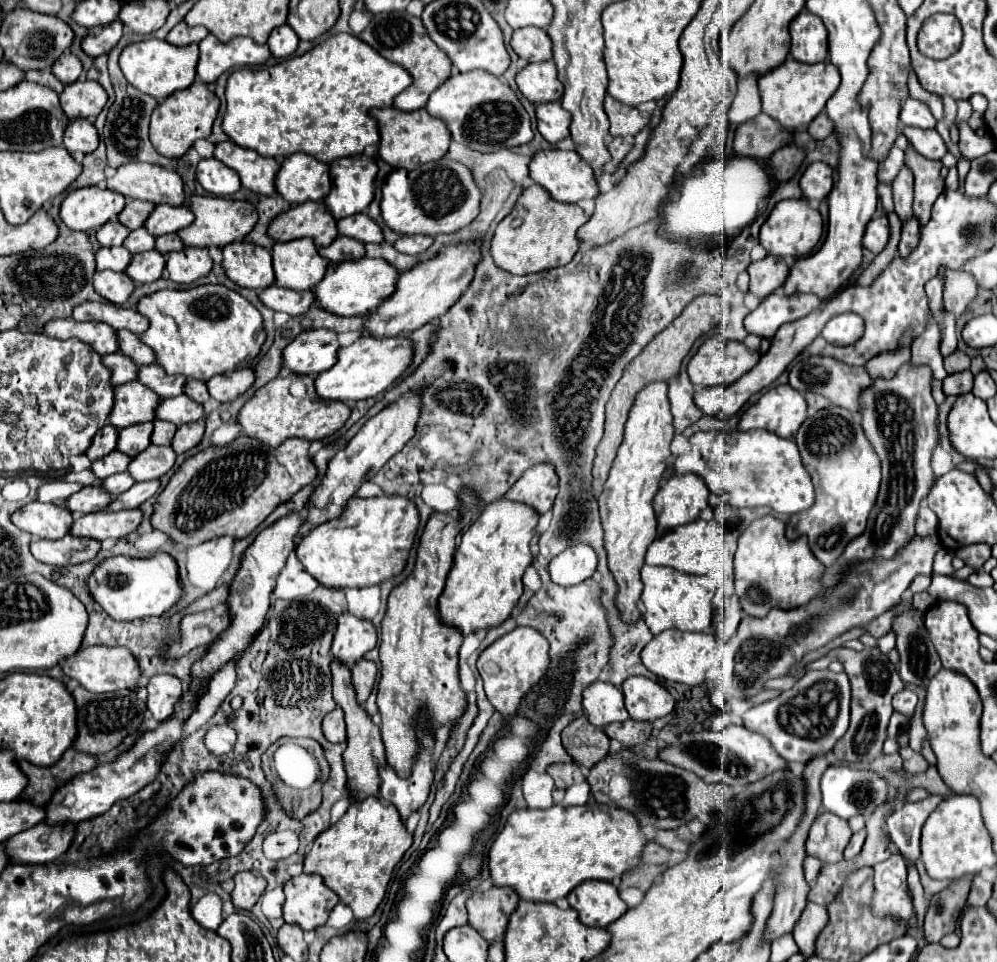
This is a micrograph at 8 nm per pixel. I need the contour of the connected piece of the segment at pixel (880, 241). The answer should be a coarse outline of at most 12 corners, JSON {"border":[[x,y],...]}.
{"border":[[874,216],[864,232],[864,248],[884,250],[890,236],[888,218]]}

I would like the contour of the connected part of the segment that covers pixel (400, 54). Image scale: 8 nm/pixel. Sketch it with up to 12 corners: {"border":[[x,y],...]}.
{"border":[[408,12],[372,16],[358,38],[412,84],[396,110],[424,108],[450,58]]}

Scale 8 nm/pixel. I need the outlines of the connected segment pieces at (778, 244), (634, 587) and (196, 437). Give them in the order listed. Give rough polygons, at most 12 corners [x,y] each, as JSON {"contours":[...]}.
{"contours":[[[782,200],[760,228],[774,256],[806,256],[822,216],[806,200]],[[668,384],[644,386],[600,494],[626,622],[672,456]],[[204,420],[178,426],[172,448],[182,454],[204,434]]]}

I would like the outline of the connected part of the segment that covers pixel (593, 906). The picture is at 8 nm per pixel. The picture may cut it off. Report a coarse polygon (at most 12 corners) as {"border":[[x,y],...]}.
{"border":[[586,880],[568,894],[588,926],[628,910],[612,882]]}

